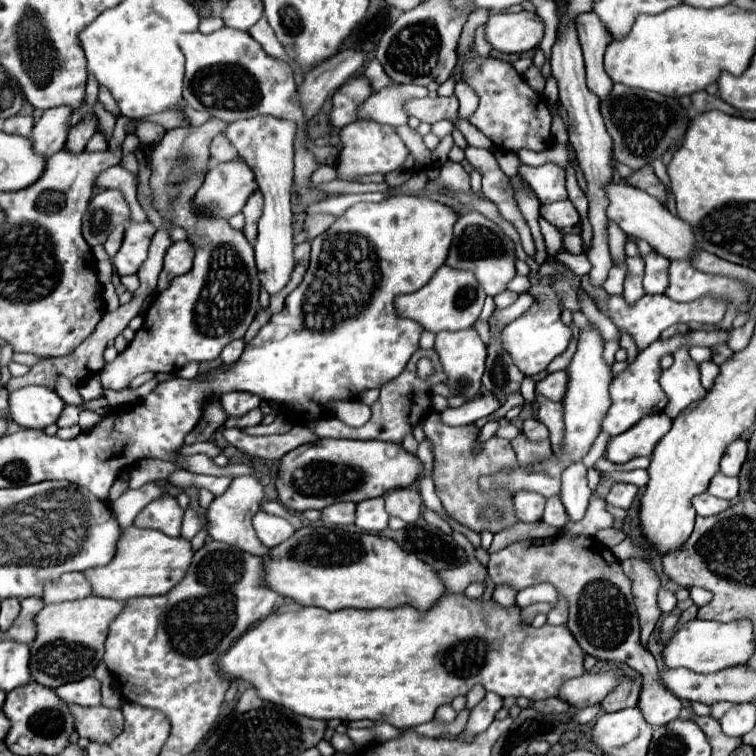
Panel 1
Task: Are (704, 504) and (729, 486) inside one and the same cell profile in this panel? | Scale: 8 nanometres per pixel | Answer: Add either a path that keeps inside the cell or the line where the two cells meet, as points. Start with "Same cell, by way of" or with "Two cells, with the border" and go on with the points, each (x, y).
Two cells, with the border (707, 492), (709, 492), (711, 495), (714, 495), (715, 497), (718, 497), (719, 499), (724, 499), (730, 502)

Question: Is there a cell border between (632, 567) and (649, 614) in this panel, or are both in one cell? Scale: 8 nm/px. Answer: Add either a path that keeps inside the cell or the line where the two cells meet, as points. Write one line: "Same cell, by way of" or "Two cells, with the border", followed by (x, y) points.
Same cell, by way of (648, 589)

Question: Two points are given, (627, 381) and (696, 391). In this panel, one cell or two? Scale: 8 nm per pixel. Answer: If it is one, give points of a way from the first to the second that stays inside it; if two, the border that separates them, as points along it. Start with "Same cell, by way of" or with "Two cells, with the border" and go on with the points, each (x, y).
Two cells, with the border (662, 371), (660, 376), (660, 384), (663, 388), (663, 391), (665, 391), (668, 397), (668, 403), (665, 407), (664, 412)

